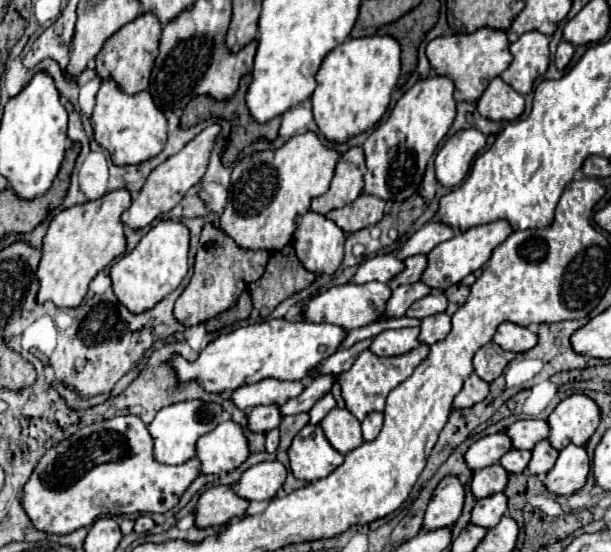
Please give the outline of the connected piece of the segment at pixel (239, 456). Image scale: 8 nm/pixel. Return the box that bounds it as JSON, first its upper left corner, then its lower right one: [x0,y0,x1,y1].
[198,421,250,475]

